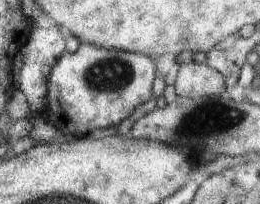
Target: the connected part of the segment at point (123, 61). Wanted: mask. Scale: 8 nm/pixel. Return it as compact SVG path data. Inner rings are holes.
M82 41L76 51L65 50L49 72L46 107L42 115L61 135L74 135L74 139L87 137L94 129L119 125L137 105L149 101L153 97L155 78L156 66L152 57L125 50L108 50Z

